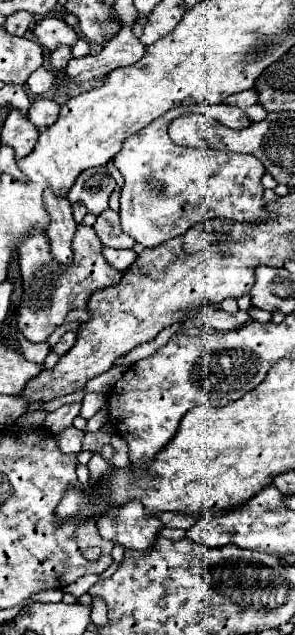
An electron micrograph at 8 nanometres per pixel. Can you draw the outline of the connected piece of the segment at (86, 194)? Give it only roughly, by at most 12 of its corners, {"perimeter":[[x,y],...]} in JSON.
{"perimeter":[[105,166],[85,170],[67,194],[91,214],[107,210],[117,184]]}

